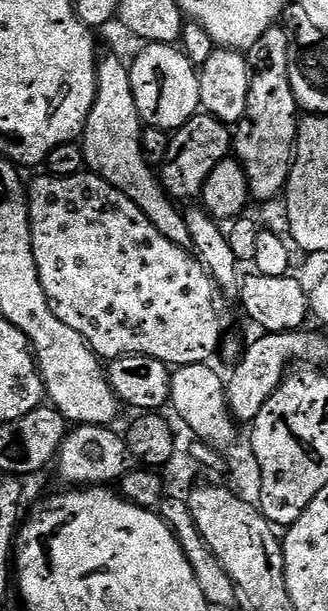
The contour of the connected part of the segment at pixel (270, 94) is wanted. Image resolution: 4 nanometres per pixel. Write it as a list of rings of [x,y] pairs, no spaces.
[[[271,27],[252,43],[252,47],[245,50],[244,56],[250,69],[250,86],[248,87],[248,101],[246,116],[240,120],[232,133],[232,153],[242,165],[246,178],[250,184],[250,196],[255,202],[263,203],[277,198],[286,188],[286,181],[290,177],[290,169],[294,166],[294,147],[298,143],[298,122],[300,110],[298,100],[290,86],[290,51],[292,37],[285,28]]]

